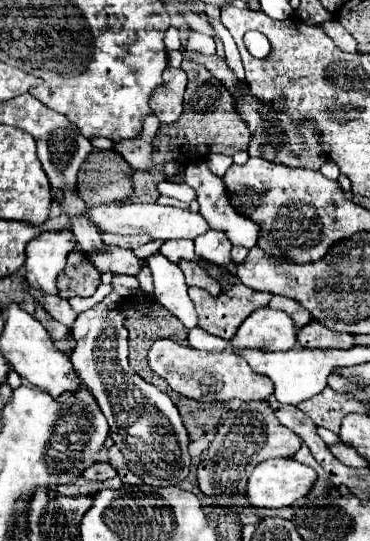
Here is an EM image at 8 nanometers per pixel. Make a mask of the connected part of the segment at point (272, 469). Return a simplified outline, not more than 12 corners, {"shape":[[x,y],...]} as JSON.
{"shape":[[293,458],[261,462],[249,478],[255,508],[293,506],[317,472]]}

